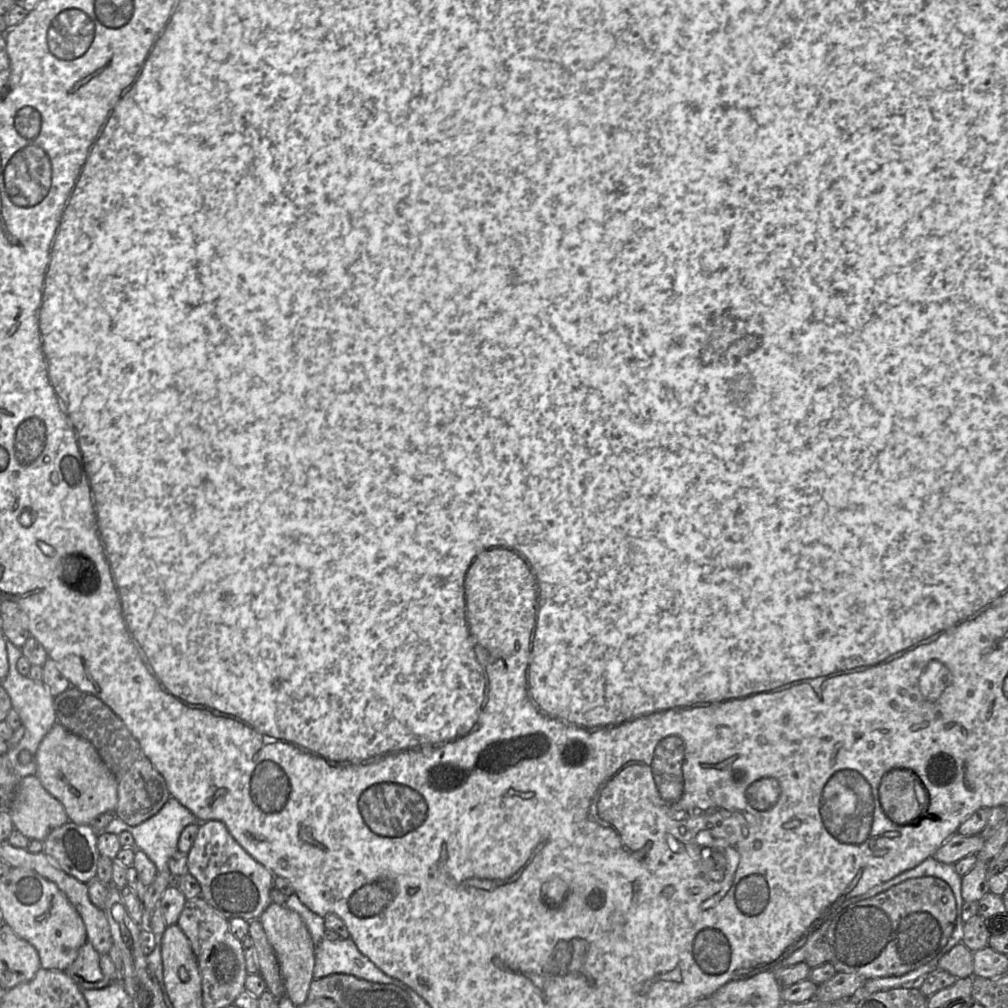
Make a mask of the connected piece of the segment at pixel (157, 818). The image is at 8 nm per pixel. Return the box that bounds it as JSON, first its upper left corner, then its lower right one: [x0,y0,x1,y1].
[102,796,198,873]

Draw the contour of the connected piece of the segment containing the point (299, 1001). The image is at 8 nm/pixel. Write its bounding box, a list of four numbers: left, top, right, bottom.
[259,902,315,1007]

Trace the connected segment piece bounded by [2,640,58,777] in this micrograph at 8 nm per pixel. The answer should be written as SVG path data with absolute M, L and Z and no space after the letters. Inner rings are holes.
M6 640L8 661L9 661L9 673L7 677L2 681L2 686L8 692L12 708L19 714L22 724L25 728L25 733L19 744L7 751L6 757L8 758L13 771L19 777L27 777L30 775L36 775L37 771L37 759L36 753L38 747L45 737L45 735L52 729L52 727L58 722L55 712L55 701L48 687L44 684L38 684L32 680L29 676L23 676L17 669L17 662L22 656L21 648L15 646L10 640ZM22 750L30 751L32 760L26 765L20 764L18 755Z

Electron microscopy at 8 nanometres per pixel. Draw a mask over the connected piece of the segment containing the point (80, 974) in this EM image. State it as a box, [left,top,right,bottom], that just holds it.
[65,942,114,989]

